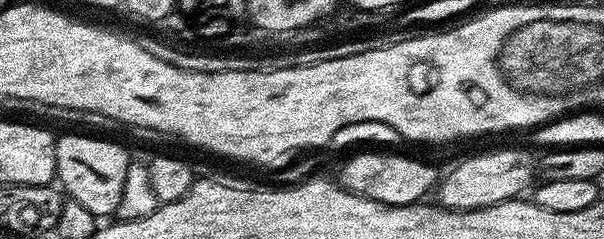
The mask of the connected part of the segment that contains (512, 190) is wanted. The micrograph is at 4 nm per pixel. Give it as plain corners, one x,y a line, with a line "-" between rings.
496,148
493,152
480,152
469,160
461,162
457,168
443,173
438,187
435,189
439,207
465,212
478,210
486,206
501,204
503,200
514,200
528,183
533,183
532,175
538,172
538,160
524,148

